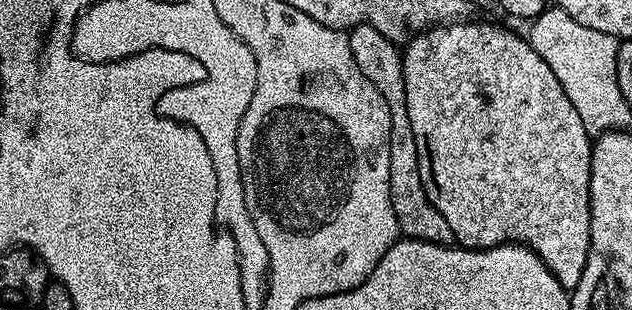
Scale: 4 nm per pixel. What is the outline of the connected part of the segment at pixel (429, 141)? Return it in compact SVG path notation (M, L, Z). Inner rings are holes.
M462 19L444 27L430 27L423 33L411 38L404 46L401 55L403 67L403 83L407 91L407 115L411 119L411 131L415 135L415 151L419 155L419 179L423 179L423 191L427 191L427 199L447 219L447 227L451 227L453 241L466 249L490 249L496 245L516 243L530 249L555 275L555 279L567 291L572 291L583 279L583 267L587 263L589 250L589 232L591 231L591 207L589 206L589 188L591 187L591 155L593 141L591 134L583 127L583 119L579 119L579 111L571 107L571 99L563 91L559 79L555 79L555 71L547 67L543 55L531 47L524 36L512 33L501 25L484 25L474 19Z

